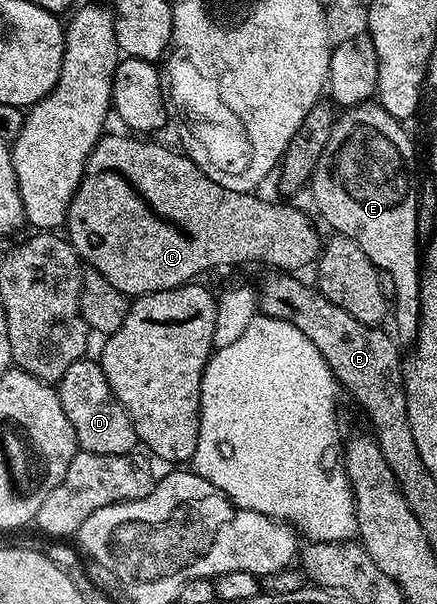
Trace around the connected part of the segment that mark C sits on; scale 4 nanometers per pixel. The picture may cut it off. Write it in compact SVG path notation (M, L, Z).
M105 133L92 149L91 156L84 169L84 175L80 181L80 187L74 192L72 203L68 209L68 220L66 223L66 237L72 243L72 249L76 251L81 263L87 264L91 269L106 276L118 292L129 296L139 296L141 294L153 294L163 290L173 290L179 286L187 286L199 274L204 274L207 270L216 270L219 266L240 266L243 262L269 262L280 272L300 272L303 266L311 267L320 256L322 249L322 237L318 231L312 227L312 222L296 206L283 206L280 202L267 202L264 198L255 198L255 193L239 194L230 188L222 188L203 169L200 171L200 162L188 157L187 153L179 149L171 150L168 146L159 146L156 142L143 142L143 137L129 136L124 134Z

